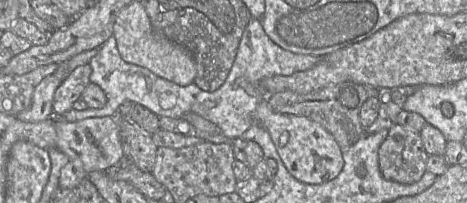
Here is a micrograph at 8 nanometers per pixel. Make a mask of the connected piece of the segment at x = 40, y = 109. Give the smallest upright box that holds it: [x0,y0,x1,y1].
[16,61,66,122]

